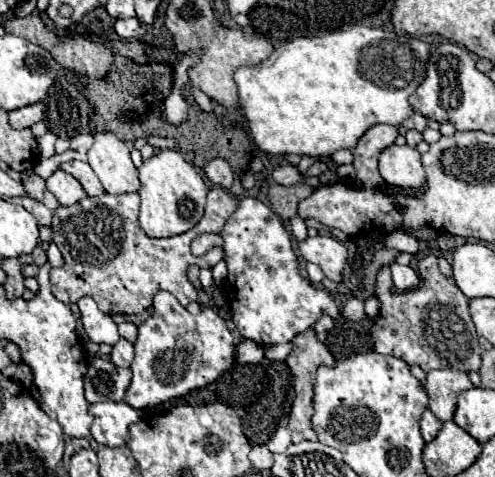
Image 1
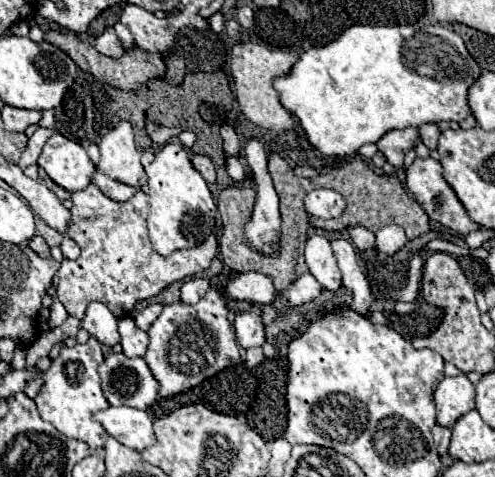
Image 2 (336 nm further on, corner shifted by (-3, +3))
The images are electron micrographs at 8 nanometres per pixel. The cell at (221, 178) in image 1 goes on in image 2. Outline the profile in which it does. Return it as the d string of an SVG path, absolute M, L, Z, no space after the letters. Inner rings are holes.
M193 154L193 156L191 156L191 162L193 162L193 166L201 172L201 176L205 178L205 182L215 182L215 168L213 168L213 162L211 162L207 156Z

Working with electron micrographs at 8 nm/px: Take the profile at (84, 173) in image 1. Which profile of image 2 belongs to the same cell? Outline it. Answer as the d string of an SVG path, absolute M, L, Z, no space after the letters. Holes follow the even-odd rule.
M95 170L95 174L93 174L93 184L95 184L107 198L111 198L111 200L115 200L115 202L125 202L125 200L129 200L129 198L137 192L137 188L127 186L127 184L123 184L123 182L117 182L117 180L111 180L111 178L105 176L101 170Z

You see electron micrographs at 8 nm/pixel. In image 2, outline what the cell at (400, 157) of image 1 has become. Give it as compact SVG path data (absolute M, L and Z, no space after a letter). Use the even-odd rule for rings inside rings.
M415 158L411 162L411 166L405 170L405 188L423 206L423 210L427 212L429 218L433 218L433 220L441 222L443 226L451 228L453 232L465 236L465 234L469 234L471 230L475 230L479 226L467 218L467 212L463 210L463 204L455 198L455 192L451 190L451 186L447 186L441 172L443 172L443 168L437 160L433 160L433 158Z

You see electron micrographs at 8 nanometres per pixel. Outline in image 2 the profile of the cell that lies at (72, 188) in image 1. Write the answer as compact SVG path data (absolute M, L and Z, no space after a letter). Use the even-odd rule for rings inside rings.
M59 132L47 140L37 164L55 184L71 194L87 188L91 184L91 174L95 172L95 164L85 148L67 140Z

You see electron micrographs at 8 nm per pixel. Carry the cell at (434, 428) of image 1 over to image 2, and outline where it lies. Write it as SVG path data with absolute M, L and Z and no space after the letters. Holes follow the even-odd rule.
M435 424L431 428L431 434L433 434L433 440L435 440L435 446L437 446L437 452L443 456L447 454L447 446L449 446L449 440L451 440L451 430L441 426L441 424Z

